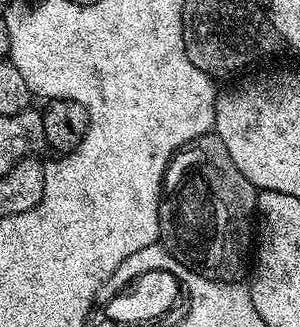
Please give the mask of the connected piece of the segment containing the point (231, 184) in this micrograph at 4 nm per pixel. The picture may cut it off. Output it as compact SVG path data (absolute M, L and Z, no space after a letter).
M205 135L197 141L192 141L173 156L167 171L164 172L160 195L159 236L163 248L170 255L174 255L180 267L185 270L193 269L197 278L235 282L243 273L245 276L250 250L254 245L257 192L250 179L246 179L246 175L238 171L238 167L234 167L234 159L230 159L230 151L222 143L220 136Z

